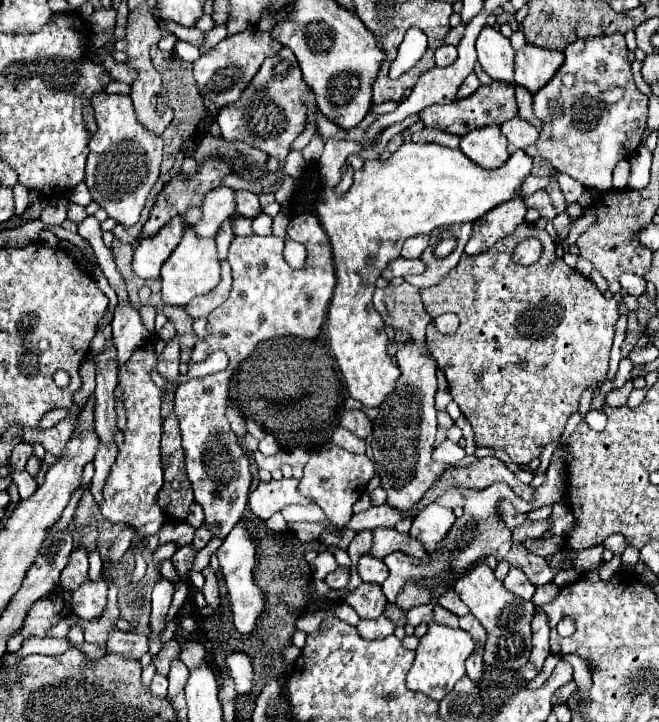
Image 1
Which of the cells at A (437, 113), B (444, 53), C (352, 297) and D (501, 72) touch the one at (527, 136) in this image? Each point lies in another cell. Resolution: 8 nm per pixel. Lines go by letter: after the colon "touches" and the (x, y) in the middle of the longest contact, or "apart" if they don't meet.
A: touches (508, 120)
B: apart
C: touches (519, 149)
D: apart

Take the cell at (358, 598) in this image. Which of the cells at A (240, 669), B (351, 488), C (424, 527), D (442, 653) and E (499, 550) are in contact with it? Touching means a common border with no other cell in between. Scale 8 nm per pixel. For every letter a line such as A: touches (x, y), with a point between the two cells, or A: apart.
A: apart
B: apart
C: apart
D: apart
E: touches (384, 594)

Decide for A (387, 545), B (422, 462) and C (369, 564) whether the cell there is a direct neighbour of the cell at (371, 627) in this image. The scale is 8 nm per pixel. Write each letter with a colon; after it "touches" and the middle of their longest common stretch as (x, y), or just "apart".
A: apart
B: apart
C: apart

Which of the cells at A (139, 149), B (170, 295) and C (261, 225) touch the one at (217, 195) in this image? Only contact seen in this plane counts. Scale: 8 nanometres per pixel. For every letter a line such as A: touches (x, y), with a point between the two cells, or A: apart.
A: apart
B: touches (200, 237)
C: apart

